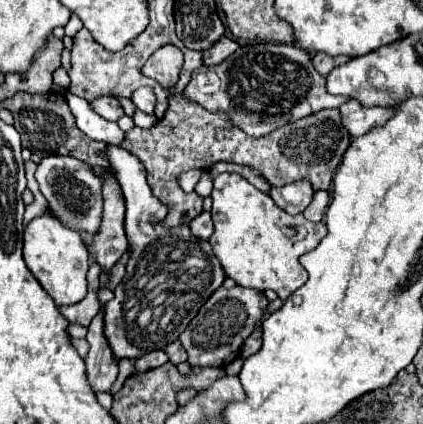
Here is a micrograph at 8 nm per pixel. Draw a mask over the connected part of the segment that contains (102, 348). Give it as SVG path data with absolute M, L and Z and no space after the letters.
M102 311L88 325L86 339L90 343L90 351L84 357L88 385L92 387L94 393L108 391L118 377L118 363L114 363L110 345L106 345L104 327L102 327Z

